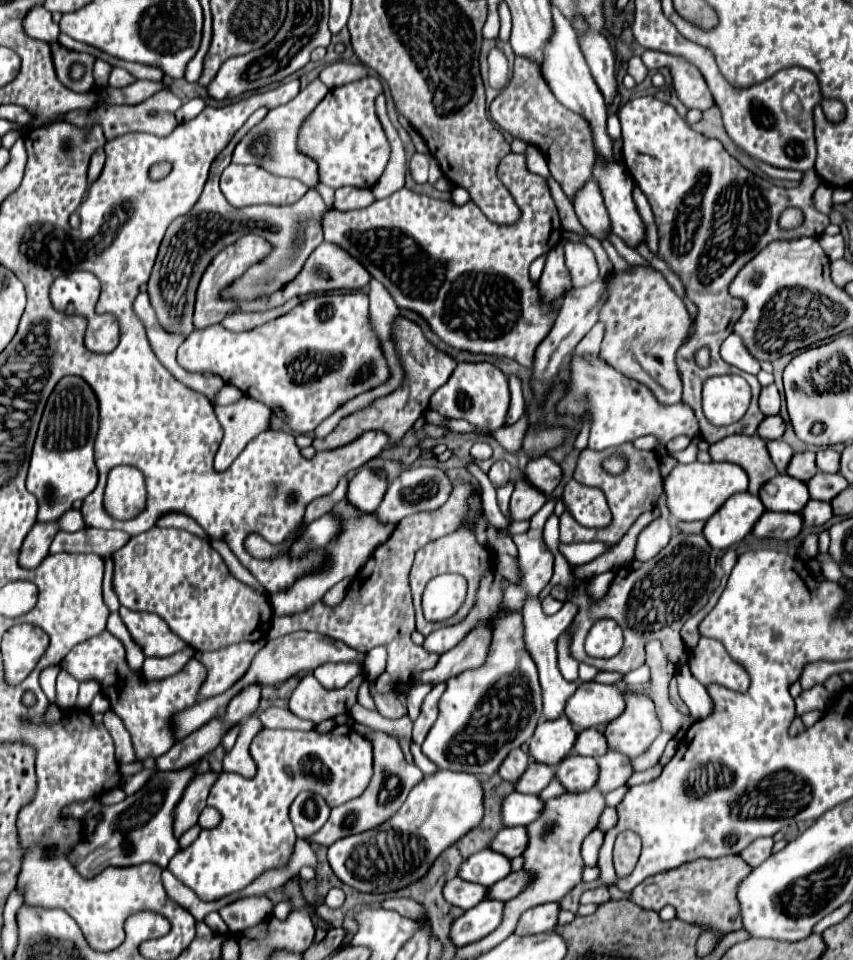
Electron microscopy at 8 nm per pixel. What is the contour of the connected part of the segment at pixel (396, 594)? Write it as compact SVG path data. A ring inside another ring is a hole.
M456 479L456 489L452 491L450 499L446 501L446 505L442 505L440 509L436 511L422 511L422 513L414 513L410 517L404 517L396 531L392 533L392 537L382 543L368 559L368 563L358 571L358 575L354 577L344 601L338 605L338 607L326 607L322 601L320 603L314 603L308 611L302 611L302 613L296 613L296 615L288 615L288 617L278 617L272 621L272 627L268 631L268 637L280 637L280 635L288 635L292 631L300 631L300 629L306 629L306 631L316 631L316 633L322 633L326 637L332 637L332 639L342 639L344 643L348 643L350 647L358 649L358 651L370 651L372 647L376 645L386 645L388 647L388 673L394 681L410 681L416 673L424 671L424 669L432 669L436 663L438 663L438 653L428 653L424 651L422 647L416 647L412 641L410 641L410 633L414 631L414 607L412 607L412 591L410 591L410 569L412 569L412 561L414 561L414 555L420 547L424 547L426 543L434 541L436 537L442 537L442 535L448 535L452 533L458 523L464 518L472 517L474 519L474 528L476 533L476 540L481 545L486 545L488 549L492 550L494 555L504 555L508 554L510 556L516 557L518 555L518 550L511 537L498 537L496 535L496 529L486 521L486 516L484 514L483 508L480 513L472 513L472 510L468 508L466 499L472 491L476 491L472 485Z

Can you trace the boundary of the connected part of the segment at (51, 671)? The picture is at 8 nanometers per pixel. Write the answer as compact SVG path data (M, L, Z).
M48 667L40 673L40 687L42 691L46 693L48 701L54 705L56 703L56 691L54 691L54 681L56 681L56 675L58 675L60 667Z

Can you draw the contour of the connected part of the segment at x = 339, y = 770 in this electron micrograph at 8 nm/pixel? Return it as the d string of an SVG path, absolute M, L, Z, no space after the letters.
M336 725L330 733L320 735L316 731L286 731L286 729L262 729L252 745L250 753L258 765L258 773L252 779L246 779L236 773L222 773L214 783L208 805L216 807L222 815L222 821L216 829L204 829L192 845L180 849L168 863L168 869L178 877L186 887L190 887L202 901L216 901L226 895L232 895L248 887L254 879L270 869L284 867L296 843L296 833L290 821L290 805L300 791L314 791L324 797L328 807L338 807L350 799L356 799L364 793L374 775L374 755L372 743L360 733L352 731L350 725Z

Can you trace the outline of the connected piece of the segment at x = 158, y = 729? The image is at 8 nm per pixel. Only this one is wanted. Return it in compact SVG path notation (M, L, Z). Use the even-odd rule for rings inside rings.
M102 631L100 635L76 645L64 662L68 664L67 671L80 683L96 681L100 685L102 695L110 701L110 709L124 721L124 727L132 735L136 759L160 757L172 747L172 743L176 743L172 717L198 701L198 691L206 681L206 669L194 657L172 677L162 681L144 679L128 667L126 649L110 631Z

